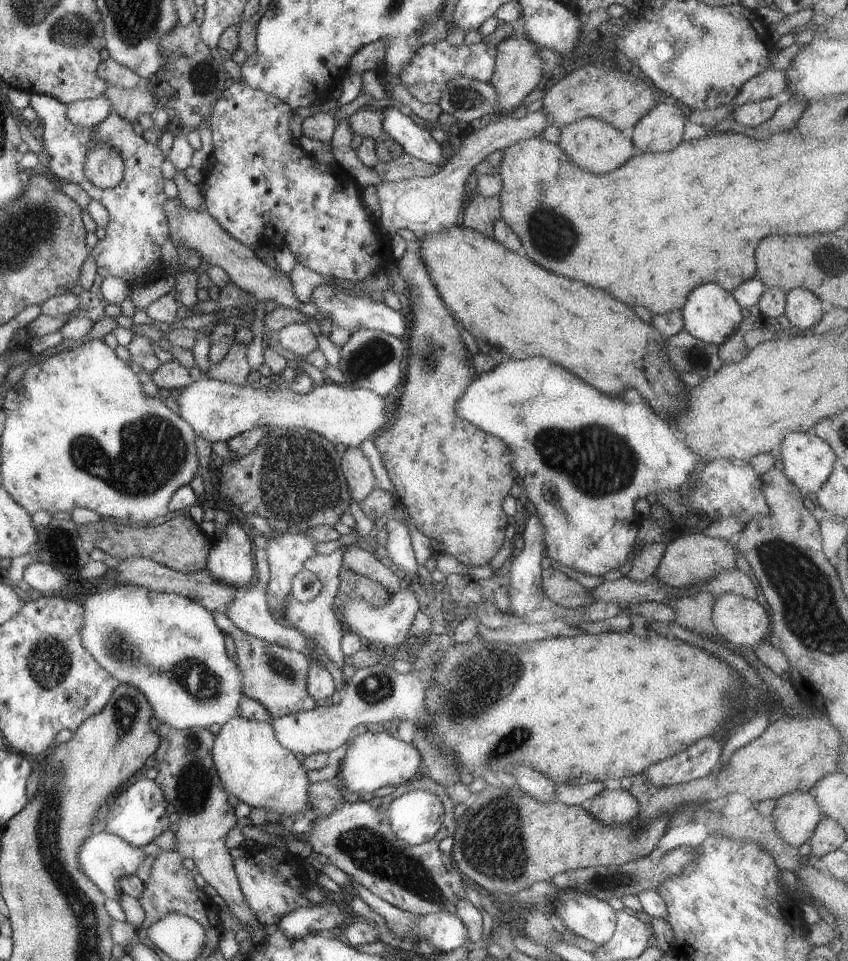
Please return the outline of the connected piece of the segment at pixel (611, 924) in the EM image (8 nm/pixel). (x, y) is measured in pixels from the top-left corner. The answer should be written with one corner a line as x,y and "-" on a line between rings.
574,889
562,891
551,904
553,918
573,935
603,945
614,934
617,911
608,901

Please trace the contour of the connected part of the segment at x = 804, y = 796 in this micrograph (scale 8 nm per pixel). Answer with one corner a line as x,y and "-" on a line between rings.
794,791
777,799
771,816
774,827
782,840
798,848
811,840
814,829
823,819
823,810
812,791

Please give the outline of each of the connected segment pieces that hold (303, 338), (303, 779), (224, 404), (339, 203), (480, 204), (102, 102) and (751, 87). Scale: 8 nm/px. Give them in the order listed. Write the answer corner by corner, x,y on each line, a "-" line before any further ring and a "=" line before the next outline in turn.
292,323
275,334
279,348
294,352
296,356
308,355
319,348
317,337
304,323
=
240,716
231,718
215,736
212,756
226,792
234,794
239,802
249,804
252,809
297,815
311,807
308,796
311,782
307,772
296,755
280,744
270,722
=
202,376
200,380
192,381
180,391
174,393
174,398
180,408
180,416
192,426
197,436
201,436
208,442
226,442
244,431
256,427
268,427
270,429
306,429
320,436
325,436
335,445
342,442
348,447
359,447
363,440
373,432
380,430
390,418
390,410
393,406
386,406
384,397
369,389
357,388
347,382
338,384
325,381
312,387
307,393
295,393
294,391
280,391
261,385
235,385
218,379
209,379
=
240,81
230,82
229,86
226,87
226,90
222,93
222,96
216,101
214,112
212,112
211,129
214,149
208,163
204,165
207,189
205,193
202,194
203,200
206,202
207,206
206,211
217,220
217,223
230,236
233,236
238,242
244,244
244,246
254,247
258,245
258,242
262,242
262,240
256,238
256,236
266,236
266,238
270,238
268,246
274,246
274,248
280,246
288,247
301,264
317,272
320,276
353,280
353,282
356,283
358,280
364,280
367,276
371,277
379,272
383,272
386,266
388,266
388,259
386,259
384,254
386,254
391,247
391,235
386,235
384,232
372,228
372,223
374,222
368,220
370,212
362,203
361,188
357,180
346,169
340,165
326,165
318,161
311,154
300,150
297,141
298,135
294,135
292,130
292,118
294,113
293,108
289,107
284,101
281,101
277,96
250,88
247,84
=
480,193
476,194
472,201
465,204
462,215
464,227
492,236
494,221
501,218
499,195
487,197
=
104,95
93,99
80,99
66,104
65,117
81,127
100,124
110,113
111,102
=
766,69
762,74
747,80
733,98
733,108
737,109
745,103
755,103
772,98
786,90
787,76
783,70

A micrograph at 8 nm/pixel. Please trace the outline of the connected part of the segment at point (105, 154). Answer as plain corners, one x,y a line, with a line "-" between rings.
94,140
93,143
95,146
85,154
85,175
97,187
114,188
122,180
124,161
109,144

